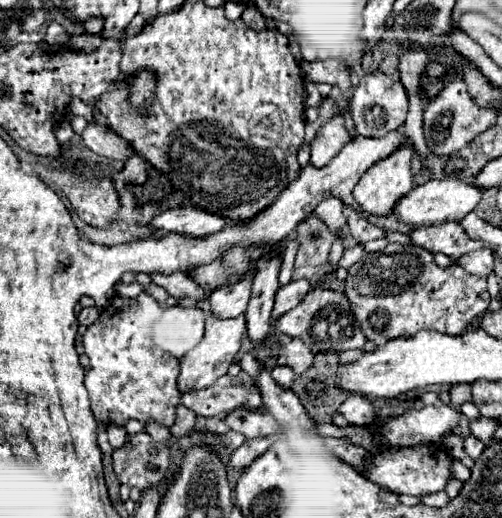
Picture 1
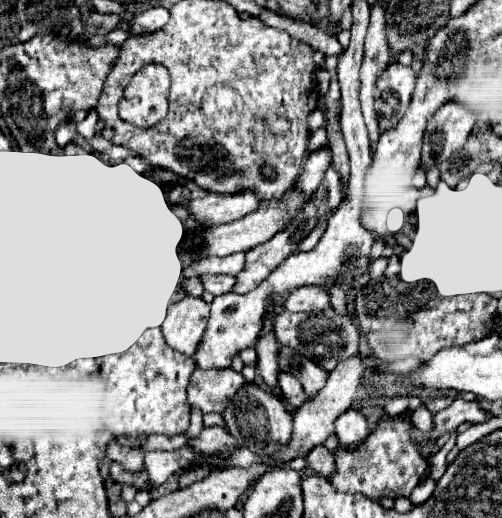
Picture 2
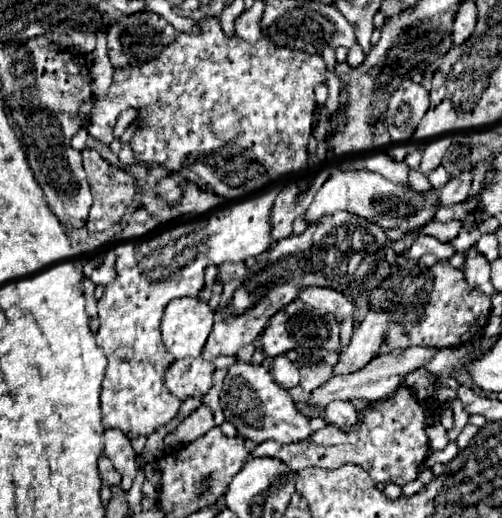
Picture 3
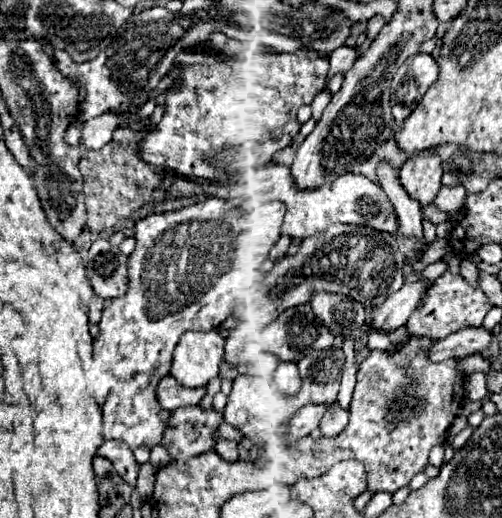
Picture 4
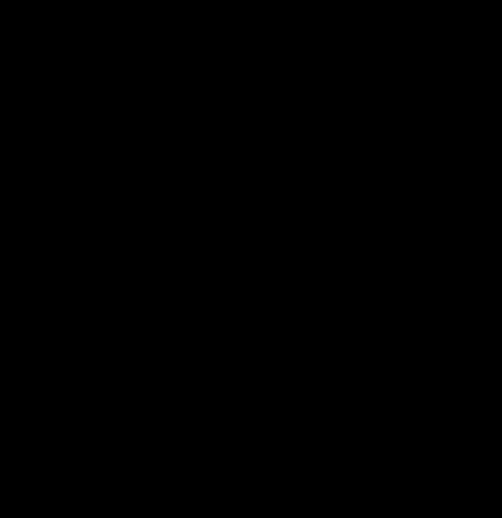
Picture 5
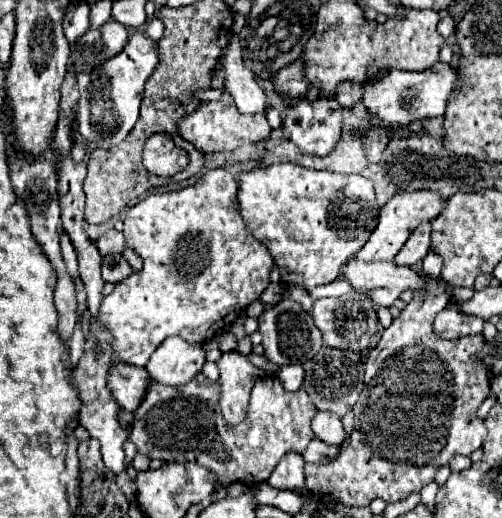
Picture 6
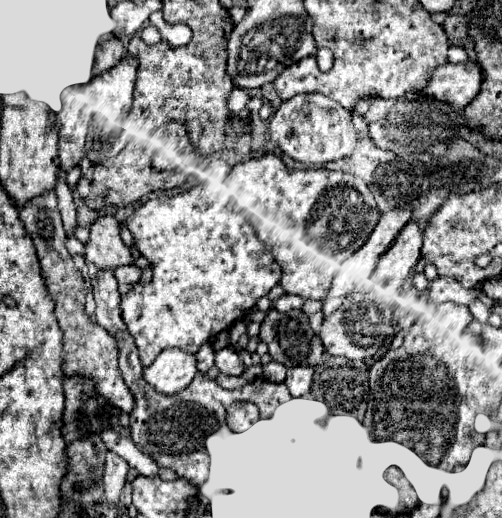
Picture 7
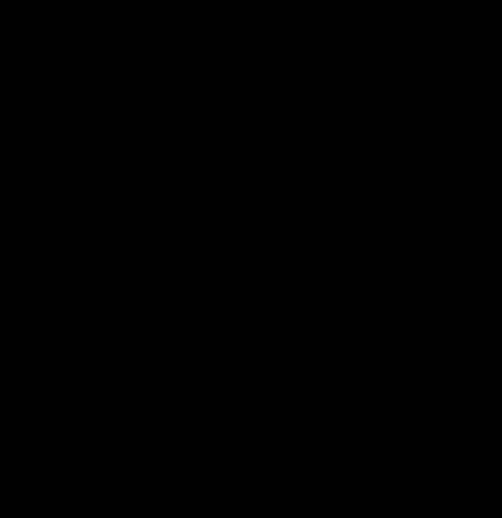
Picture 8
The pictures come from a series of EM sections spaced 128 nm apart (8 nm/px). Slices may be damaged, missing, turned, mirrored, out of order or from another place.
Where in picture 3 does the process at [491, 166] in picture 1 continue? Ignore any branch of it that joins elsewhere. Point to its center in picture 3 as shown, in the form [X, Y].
[459, 187]

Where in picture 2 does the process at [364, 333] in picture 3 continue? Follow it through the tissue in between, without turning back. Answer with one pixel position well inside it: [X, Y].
[316, 420]

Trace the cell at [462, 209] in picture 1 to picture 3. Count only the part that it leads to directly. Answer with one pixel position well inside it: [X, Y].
[367, 194]

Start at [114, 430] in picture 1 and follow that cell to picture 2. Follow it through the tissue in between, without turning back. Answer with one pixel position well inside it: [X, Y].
[133, 460]

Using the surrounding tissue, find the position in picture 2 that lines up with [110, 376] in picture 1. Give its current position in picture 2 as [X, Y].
[118, 371]

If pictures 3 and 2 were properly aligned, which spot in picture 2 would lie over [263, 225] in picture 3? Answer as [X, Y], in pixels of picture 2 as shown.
[272, 244]

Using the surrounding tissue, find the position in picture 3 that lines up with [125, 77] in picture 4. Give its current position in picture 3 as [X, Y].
[127, 79]

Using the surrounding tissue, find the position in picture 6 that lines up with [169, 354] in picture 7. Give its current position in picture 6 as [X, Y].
[165, 351]

